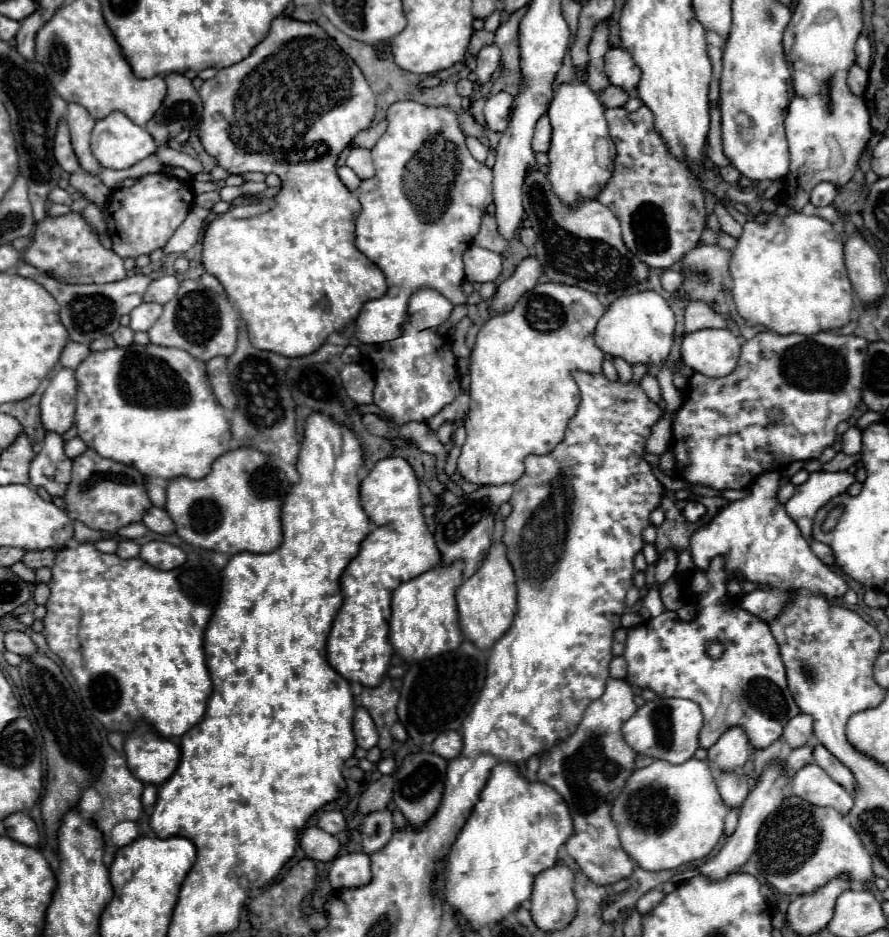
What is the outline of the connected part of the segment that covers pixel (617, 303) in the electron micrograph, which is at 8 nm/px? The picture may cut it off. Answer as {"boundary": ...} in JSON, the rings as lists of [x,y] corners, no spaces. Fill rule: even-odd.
{"boundary":[[[655,291],[617,297],[603,313],[595,329],[595,345],[607,355],[623,357],[627,363],[659,365],[667,359],[675,333],[675,315],[669,303]]]}

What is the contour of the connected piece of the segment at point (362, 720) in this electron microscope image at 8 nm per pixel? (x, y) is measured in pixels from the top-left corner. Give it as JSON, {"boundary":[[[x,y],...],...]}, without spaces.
{"boundary":[[[357,707],[357,711],[355,711],[353,733],[355,733],[359,747],[371,749],[377,745],[377,729],[375,729],[375,723],[373,723],[373,719],[365,707]]]}

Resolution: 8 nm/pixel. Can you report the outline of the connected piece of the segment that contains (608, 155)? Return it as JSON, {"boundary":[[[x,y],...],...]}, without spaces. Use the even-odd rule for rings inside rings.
{"boundary":[[[583,81],[561,83],[547,115],[553,127],[551,149],[547,153],[551,161],[547,177],[553,191],[571,205],[575,205],[579,197],[595,199],[609,181],[615,163],[615,145],[607,133],[603,103],[599,103],[597,93]]]}

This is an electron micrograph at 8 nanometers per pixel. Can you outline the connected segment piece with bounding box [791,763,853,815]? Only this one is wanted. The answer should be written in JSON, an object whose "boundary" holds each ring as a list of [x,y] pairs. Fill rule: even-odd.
{"boundary":[[[811,763],[799,769],[791,779],[793,795],[819,807],[833,807],[841,815],[847,815],[853,807],[853,795],[835,783],[819,765]]]}

